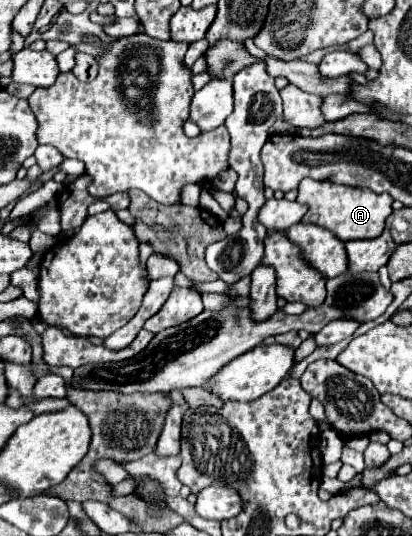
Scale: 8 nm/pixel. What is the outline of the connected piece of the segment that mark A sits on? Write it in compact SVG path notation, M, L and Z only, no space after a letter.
M312 179L300 181L296 201L308 205L308 213L302 217L302 223L314 223L326 227L342 241L378 237L384 231L386 217L392 213L390 195L378 195L370 189L344 187L344 185L334 185L328 181L312 181Z

